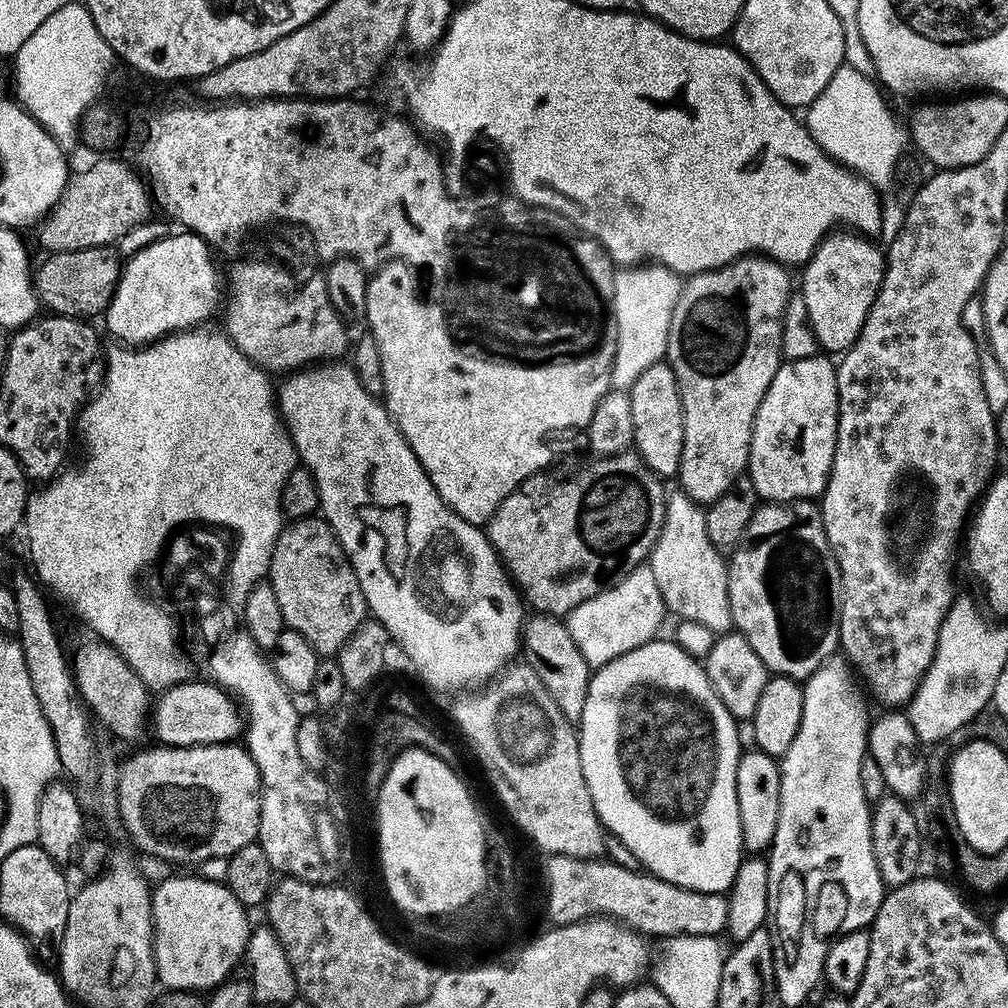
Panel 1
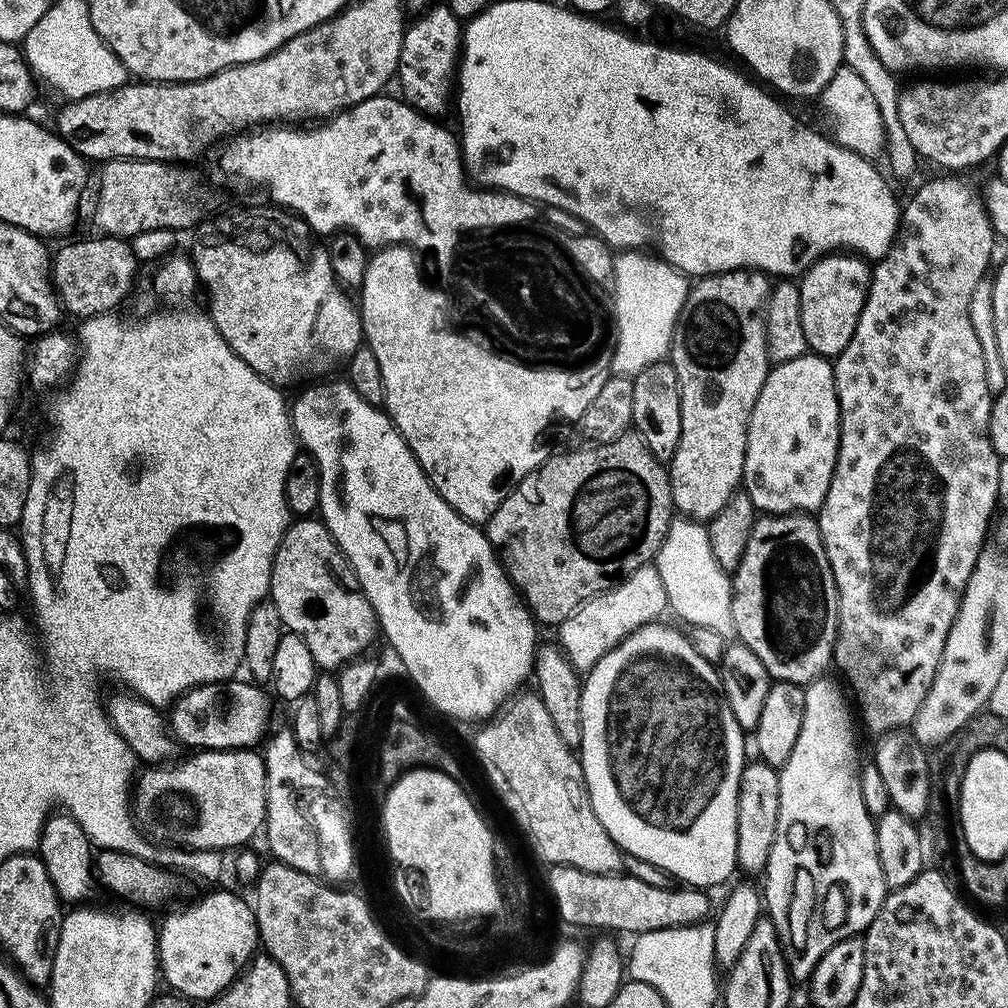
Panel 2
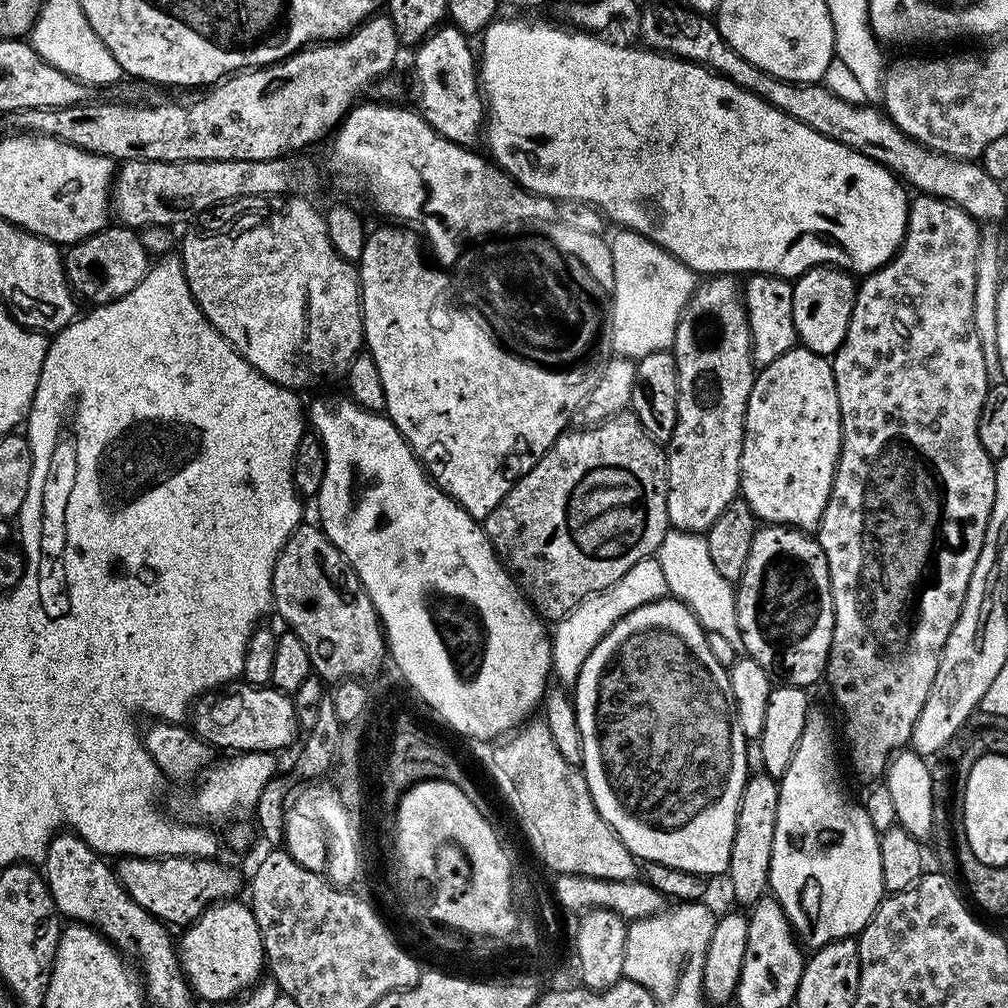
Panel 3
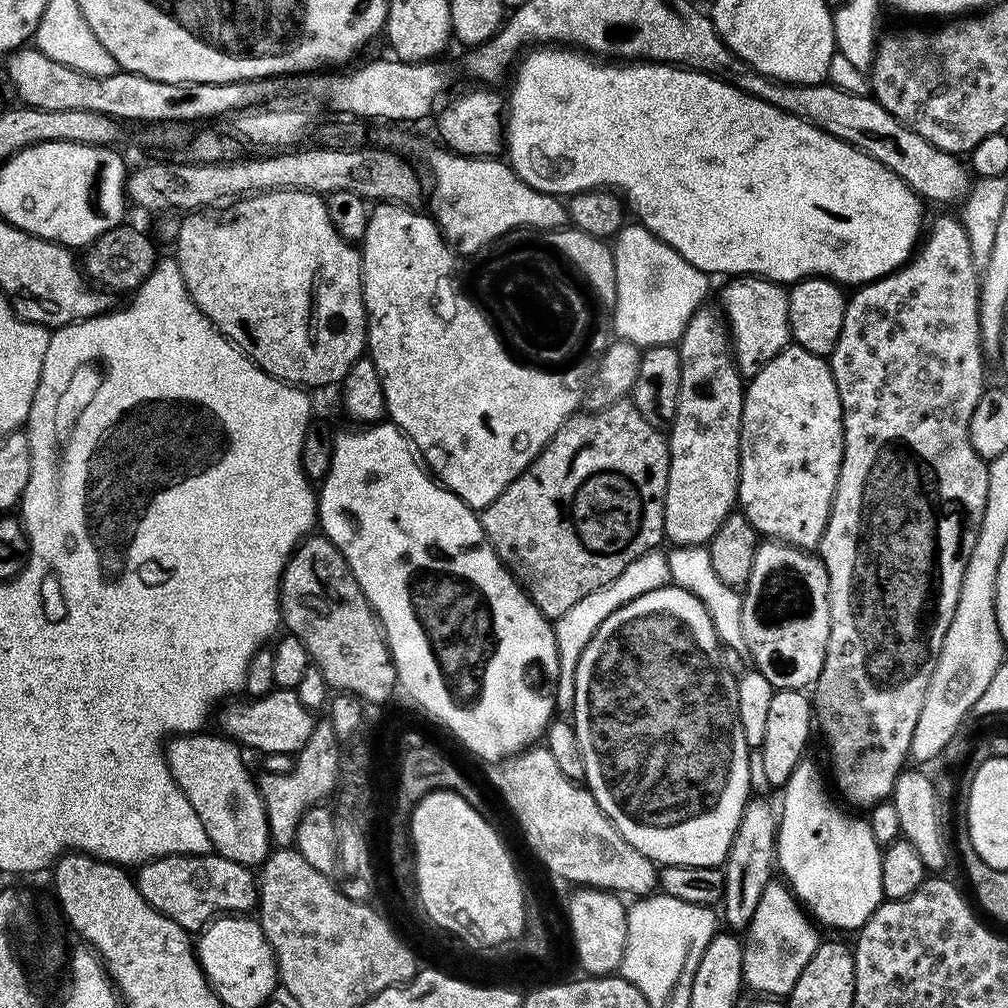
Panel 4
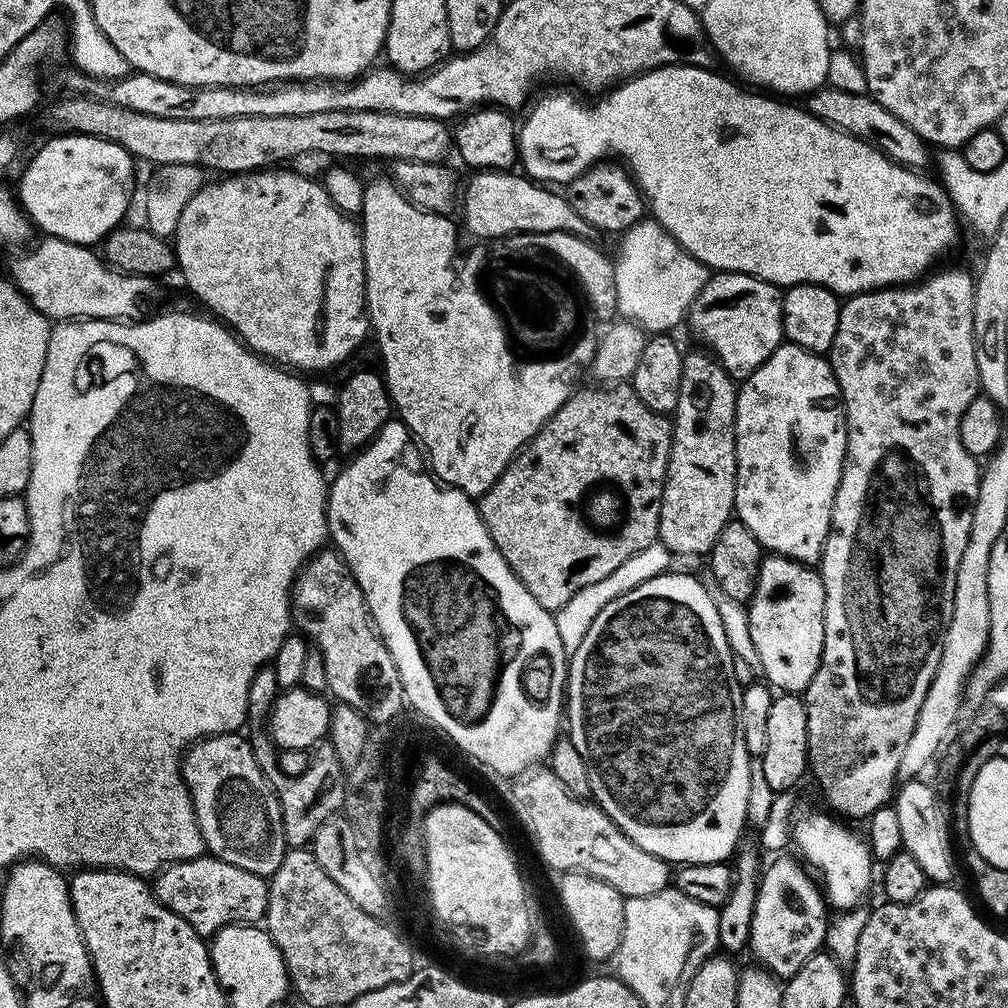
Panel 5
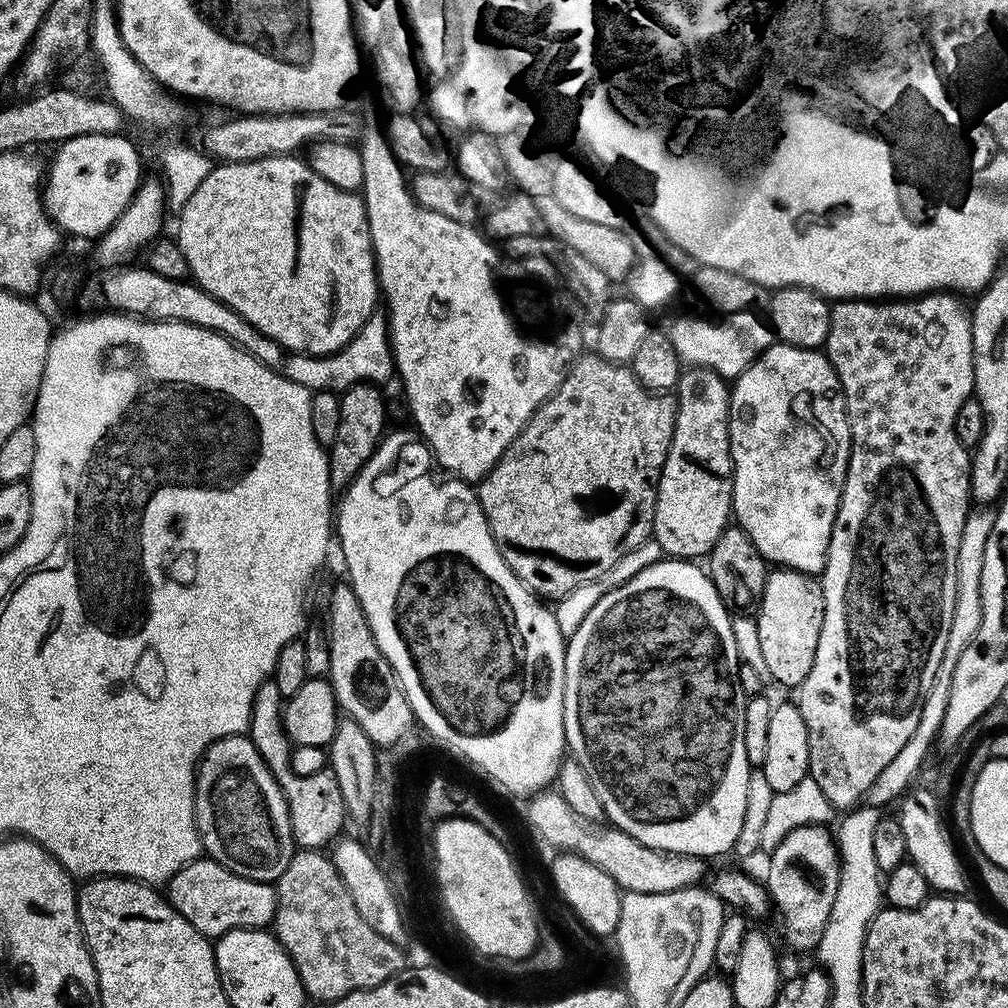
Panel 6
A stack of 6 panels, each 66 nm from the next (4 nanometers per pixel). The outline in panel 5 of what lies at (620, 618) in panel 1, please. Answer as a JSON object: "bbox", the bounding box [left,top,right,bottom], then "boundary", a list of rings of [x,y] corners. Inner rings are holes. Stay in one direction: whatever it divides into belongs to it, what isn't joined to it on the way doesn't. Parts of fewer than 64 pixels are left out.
{"bbox":[554,542,674,654],"boundary":[[[657,542],[646,546],[646,550],[638,550],[638,554],[630,554],[630,558],[626,558],[626,562],[618,566],[618,570],[606,574],[606,578],[601,578],[599,582],[578,590],[578,594],[574,594],[574,598],[570,598],[570,602],[566,602],[566,606],[562,606],[554,614],[558,626],[558,638],[562,638],[564,651],[570,654],[578,650],[578,646],[582,646],[582,638],[586,638],[586,630],[590,630],[590,622],[598,618],[606,602],[614,602],[614,598],[634,590],[634,586],[642,586],[642,582],[669,571],[673,567],[672,560],[674,561],[673,552],[665,544]]]}

